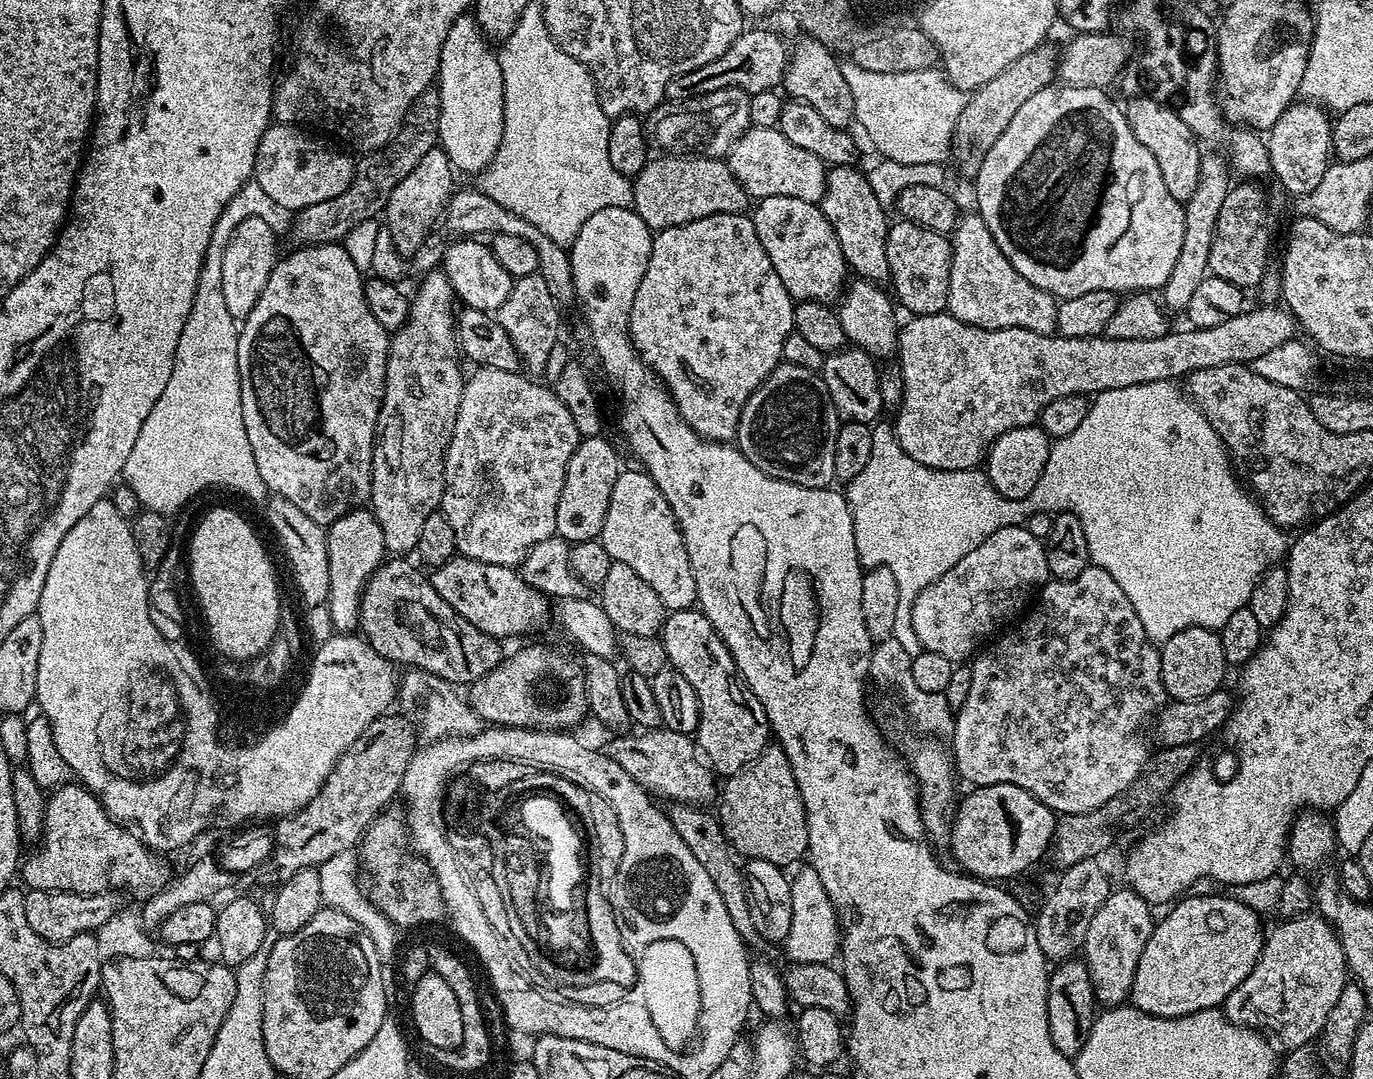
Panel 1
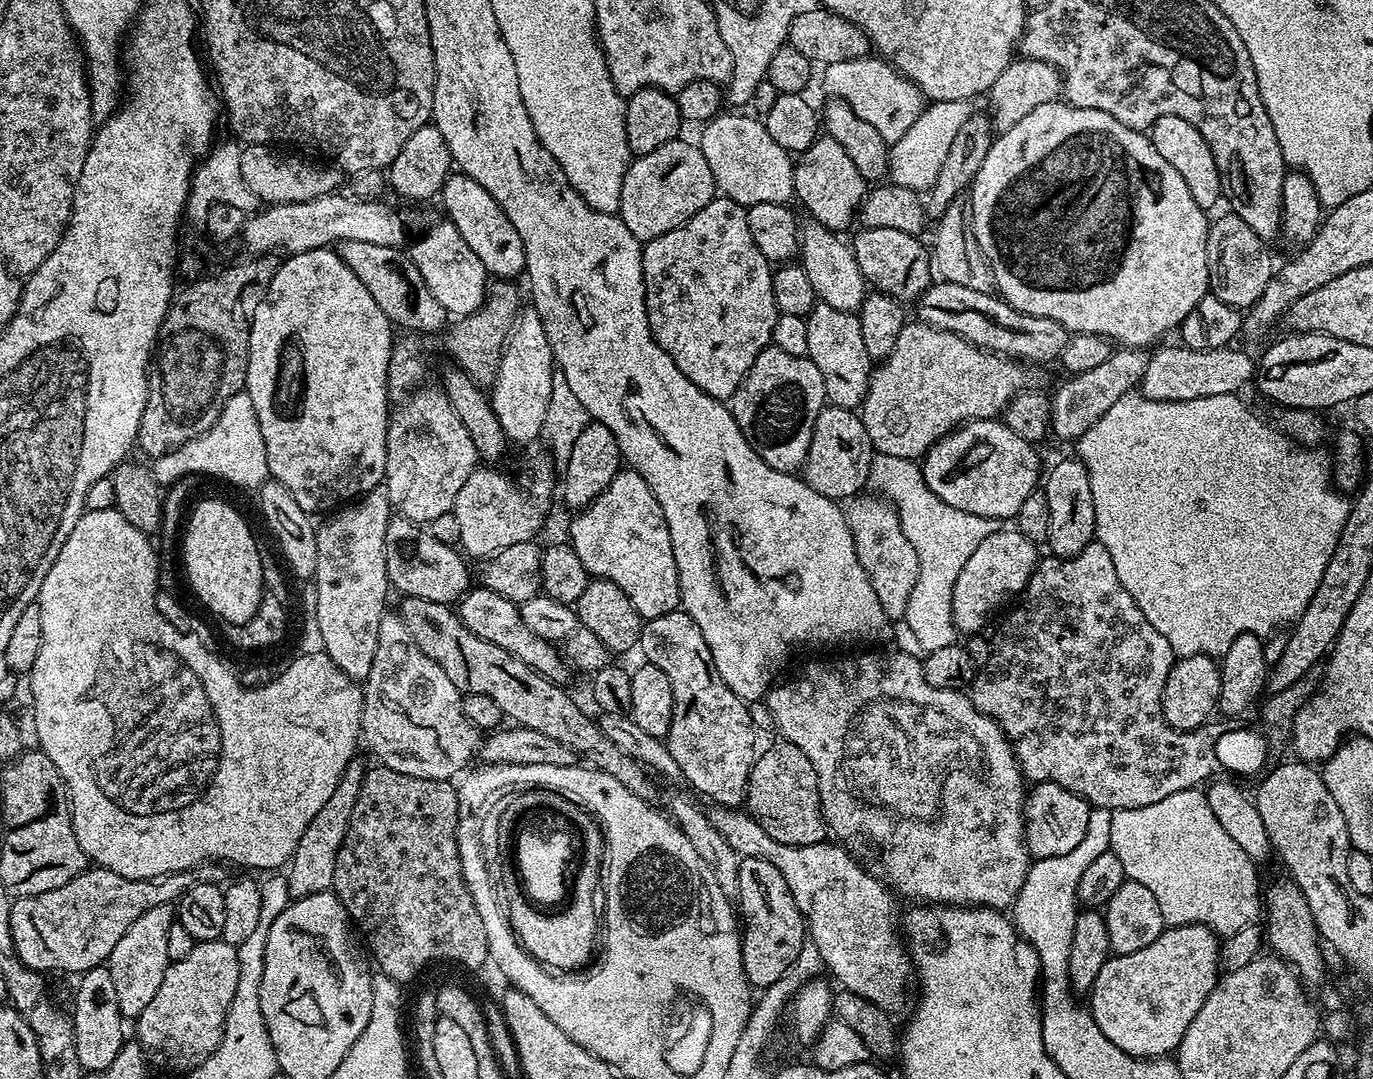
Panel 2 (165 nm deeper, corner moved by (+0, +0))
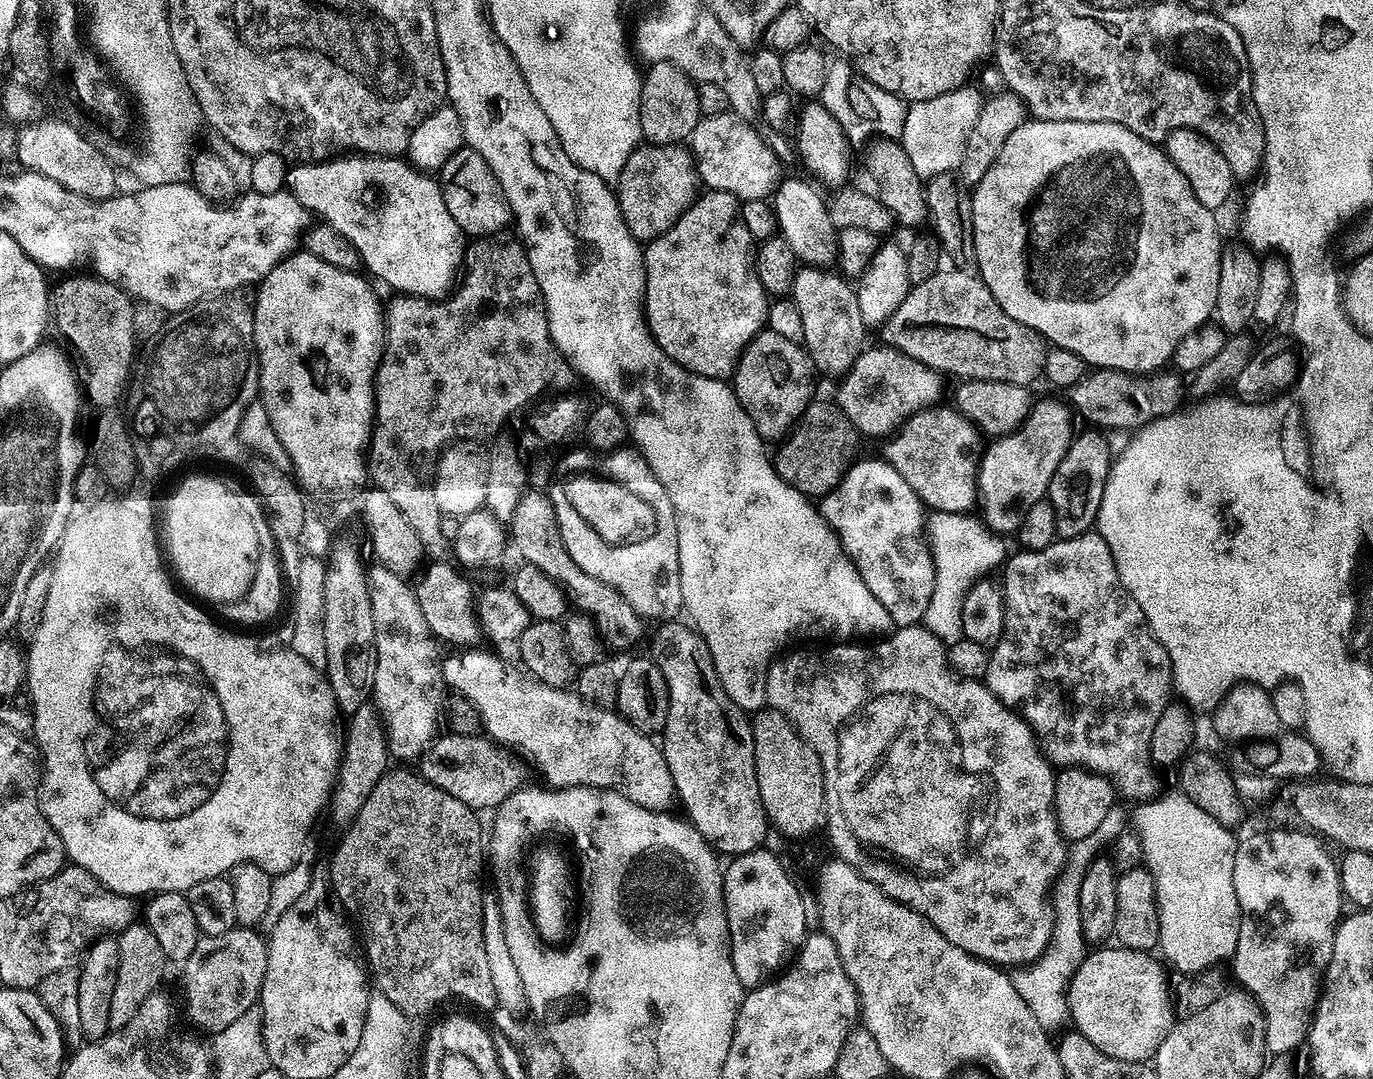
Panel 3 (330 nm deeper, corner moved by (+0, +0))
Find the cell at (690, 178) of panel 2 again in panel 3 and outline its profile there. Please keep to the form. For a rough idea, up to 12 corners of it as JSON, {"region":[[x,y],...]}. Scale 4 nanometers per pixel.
{"region":[[641,143],[614,191],[635,240],[656,240],[696,200],[684,144]]}

